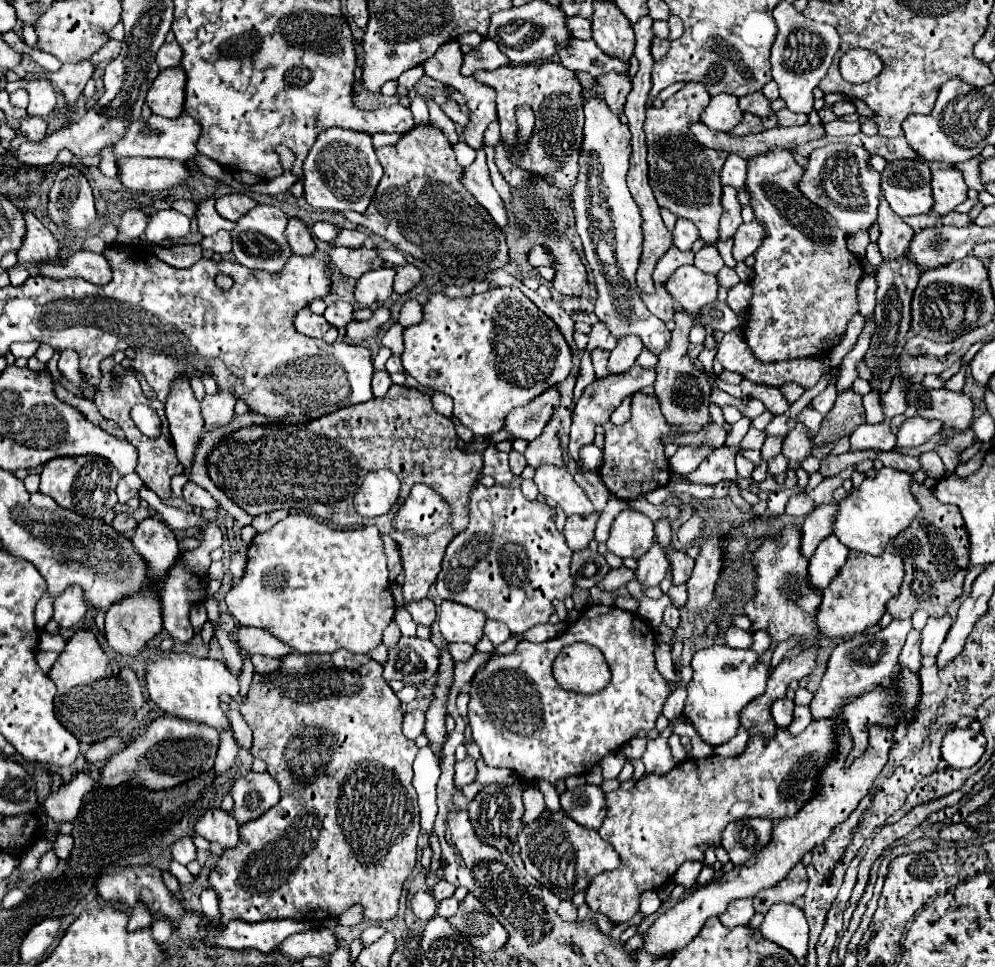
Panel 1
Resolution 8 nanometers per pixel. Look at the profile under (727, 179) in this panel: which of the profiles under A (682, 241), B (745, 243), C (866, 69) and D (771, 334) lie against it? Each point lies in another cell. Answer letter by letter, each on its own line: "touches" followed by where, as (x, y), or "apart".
A: apart
B: apart
C: apart
D: touches (745, 173)

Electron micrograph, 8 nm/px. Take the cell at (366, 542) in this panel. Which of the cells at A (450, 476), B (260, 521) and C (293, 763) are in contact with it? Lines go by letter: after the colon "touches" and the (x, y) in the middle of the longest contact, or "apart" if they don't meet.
A: touches (326, 521)
B: touches (274, 525)
C: touches (331, 652)

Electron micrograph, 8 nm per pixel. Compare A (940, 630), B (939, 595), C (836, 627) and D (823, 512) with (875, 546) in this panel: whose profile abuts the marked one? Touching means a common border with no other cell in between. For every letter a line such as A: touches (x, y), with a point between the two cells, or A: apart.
A: apart
B: touches (916, 515)
C: touches (871, 554)
D: touches (836, 517)

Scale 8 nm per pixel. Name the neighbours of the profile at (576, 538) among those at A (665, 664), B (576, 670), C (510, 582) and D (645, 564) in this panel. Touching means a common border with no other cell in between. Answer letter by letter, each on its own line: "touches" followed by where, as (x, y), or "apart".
A: apart
B: apart
C: touches (567, 542)
D: apart

